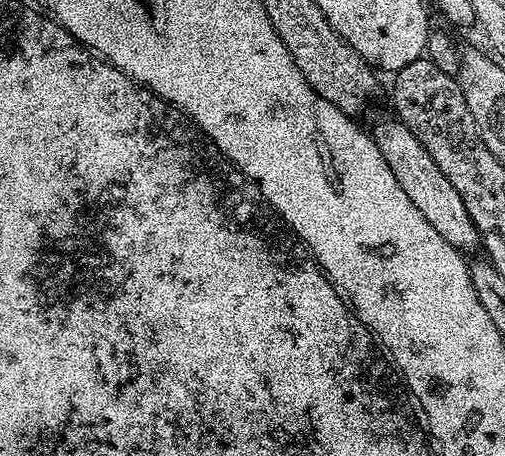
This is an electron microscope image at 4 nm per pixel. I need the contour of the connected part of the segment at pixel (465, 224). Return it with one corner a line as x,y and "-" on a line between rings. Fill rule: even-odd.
390,118
381,120
374,128
371,128
371,135
375,143
379,146
379,154
383,154
383,162
387,162
391,174
395,174
395,182
411,198
411,206
416,206
419,214
431,222
431,227
439,230
451,246
455,246
458,252
469,254
481,243
481,236
475,230
475,222
471,222
471,214
467,214
467,206
463,206
463,198
459,198
459,193
451,182
447,182
447,177
443,175
443,170
435,166
435,158
423,150
419,138
411,134
411,130
402,120

